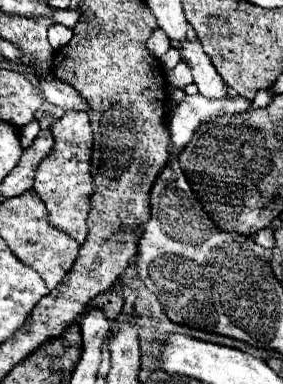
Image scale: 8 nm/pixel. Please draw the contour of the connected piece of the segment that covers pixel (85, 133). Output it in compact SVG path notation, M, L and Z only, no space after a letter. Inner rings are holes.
M66 113L60 117L52 129L52 135L56 139L52 153L36 167L34 177L34 193L42 199L48 213L48 223L66 235L70 235L76 243L84 243L88 237L88 207L90 207L90 195L92 189L92 173L90 173L90 159L92 159L92 127L90 119L84 113Z

